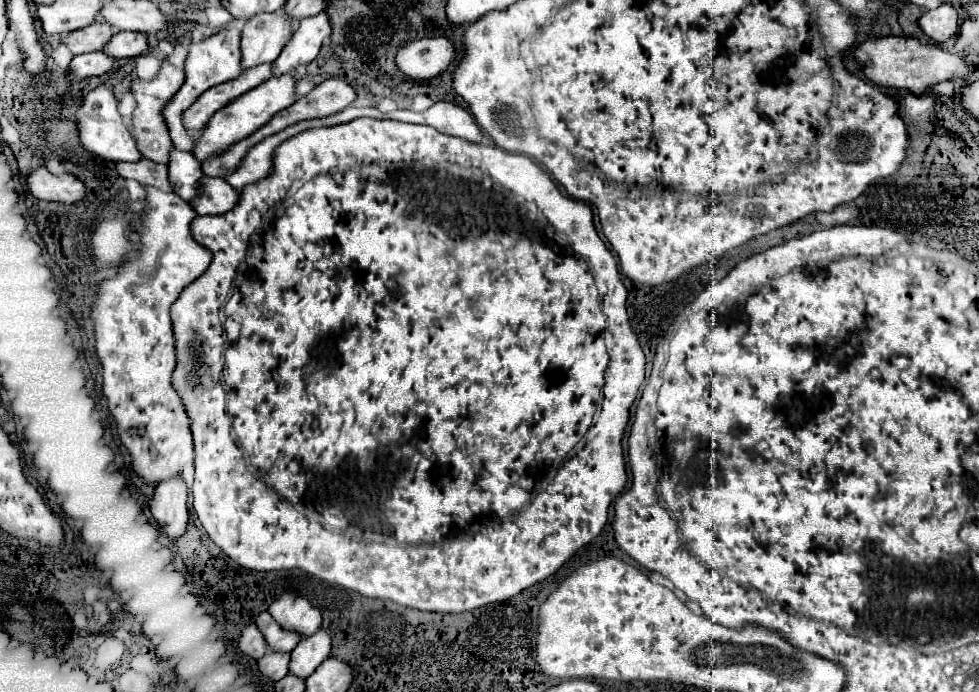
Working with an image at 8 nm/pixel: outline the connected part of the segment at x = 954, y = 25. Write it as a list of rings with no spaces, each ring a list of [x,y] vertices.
[[[941,4],[937,10],[925,12],[919,18],[919,28],[935,42],[943,42],[959,32],[959,14],[953,6]]]

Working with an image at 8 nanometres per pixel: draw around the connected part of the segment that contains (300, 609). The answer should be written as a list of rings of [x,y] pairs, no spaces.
[[[285,592],[273,600],[269,612],[283,628],[297,630],[303,636],[311,636],[321,626],[321,612],[307,598],[299,598],[293,592]]]

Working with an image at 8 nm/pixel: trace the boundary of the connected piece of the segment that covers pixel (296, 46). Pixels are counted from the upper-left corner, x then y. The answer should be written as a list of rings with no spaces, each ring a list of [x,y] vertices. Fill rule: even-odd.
[[[319,12],[317,16],[303,18],[299,28],[293,32],[293,38],[287,42],[275,64],[275,76],[287,74],[297,64],[309,64],[321,50],[323,40],[331,36],[329,14]]]

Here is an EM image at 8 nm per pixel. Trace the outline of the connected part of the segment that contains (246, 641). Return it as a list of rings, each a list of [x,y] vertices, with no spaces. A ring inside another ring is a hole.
[[[251,622],[249,626],[243,628],[243,634],[239,638],[239,650],[255,660],[263,658],[269,652],[269,646],[267,646],[263,634],[259,634],[259,628],[255,626],[255,622]]]

